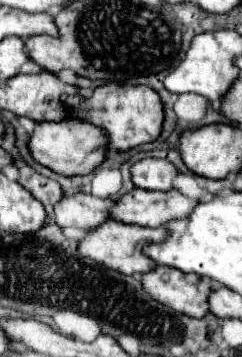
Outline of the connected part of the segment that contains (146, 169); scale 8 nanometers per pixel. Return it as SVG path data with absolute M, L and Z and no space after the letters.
M144 158L136 162L130 172L134 186L144 190L170 190L172 178L178 174L178 170L168 160L160 158Z

